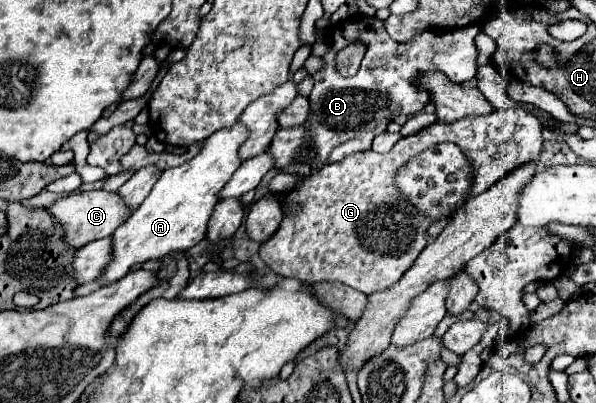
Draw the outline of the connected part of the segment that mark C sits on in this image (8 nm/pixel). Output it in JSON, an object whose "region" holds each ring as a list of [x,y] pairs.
{"region":[[[86,191],[86,193],[68,195],[60,201],[56,201],[50,207],[50,213],[64,225],[66,241],[72,247],[82,247],[90,241],[112,235],[132,215],[132,209],[122,201],[122,197],[118,197],[118,193],[112,193],[112,191]]]}

